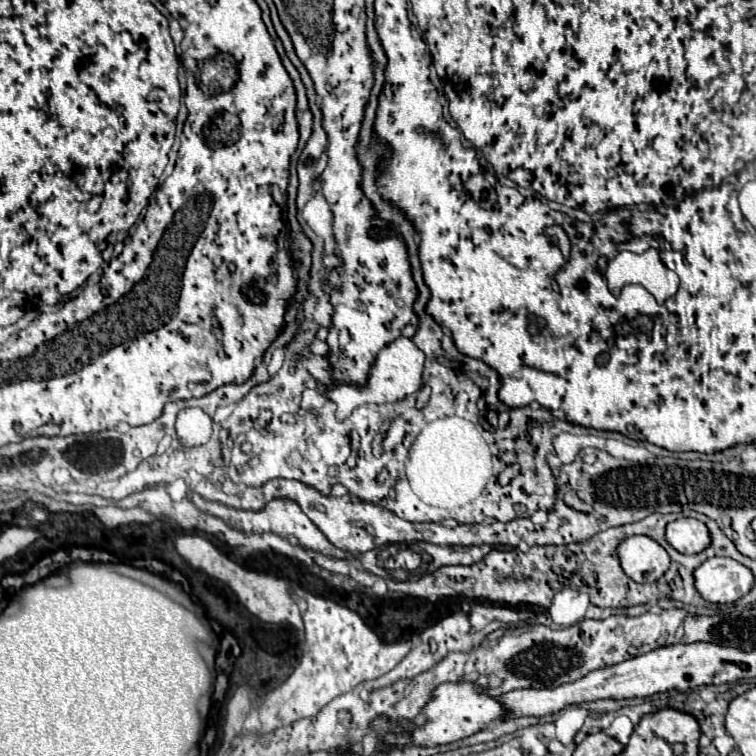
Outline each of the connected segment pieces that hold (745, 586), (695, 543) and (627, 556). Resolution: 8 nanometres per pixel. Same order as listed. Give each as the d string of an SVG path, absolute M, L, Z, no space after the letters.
M709 558L695 570L695 588L707 602L731 604L755 586L753 572L733 558Z
M679 518L667 526L667 542L681 554L699 554L711 544L711 534L703 522Z
M649 536L625 538L619 546L619 560L625 574L635 582L655 582L669 568L669 554Z

